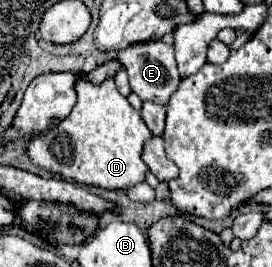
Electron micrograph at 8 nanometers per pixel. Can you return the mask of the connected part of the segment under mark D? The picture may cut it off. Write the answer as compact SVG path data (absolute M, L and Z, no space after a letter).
M87 78L75 82L77 104L71 114L47 134L35 134L27 146L27 154L33 164L71 178L81 184L93 184L109 190L125 190L145 180L149 168L141 162L143 142L151 138L151 130L145 126L139 112L117 92L113 78L93 84Z

